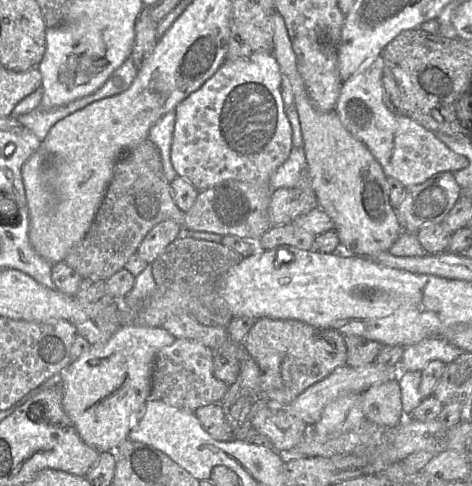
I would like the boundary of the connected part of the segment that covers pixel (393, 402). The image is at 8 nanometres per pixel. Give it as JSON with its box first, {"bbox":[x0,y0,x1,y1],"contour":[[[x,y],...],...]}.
{"bbox":[362,379,402,427],"contour":[[[398,379],[375,384],[362,393],[362,410],[366,419],[387,427],[401,421],[402,402]]]}

